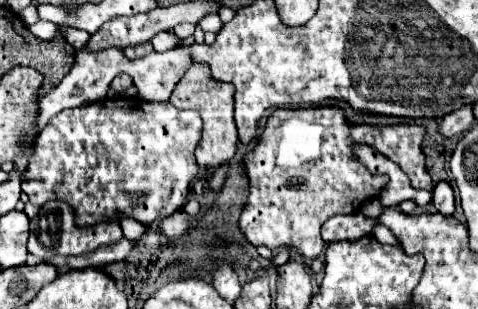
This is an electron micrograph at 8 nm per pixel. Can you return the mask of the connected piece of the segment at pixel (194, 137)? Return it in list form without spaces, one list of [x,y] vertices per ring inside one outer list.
[[[113,98],[81,108],[63,110],[37,136],[35,152],[29,158],[21,190],[35,206],[45,206],[51,200],[65,202],[75,212],[75,224],[93,226],[105,220],[119,222],[123,216],[141,224],[171,216],[187,198],[189,184],[197,176],[195,148],[201,140],[203,120],[195,110],[179,110],[173,104],[151,104],[139,98]]]

